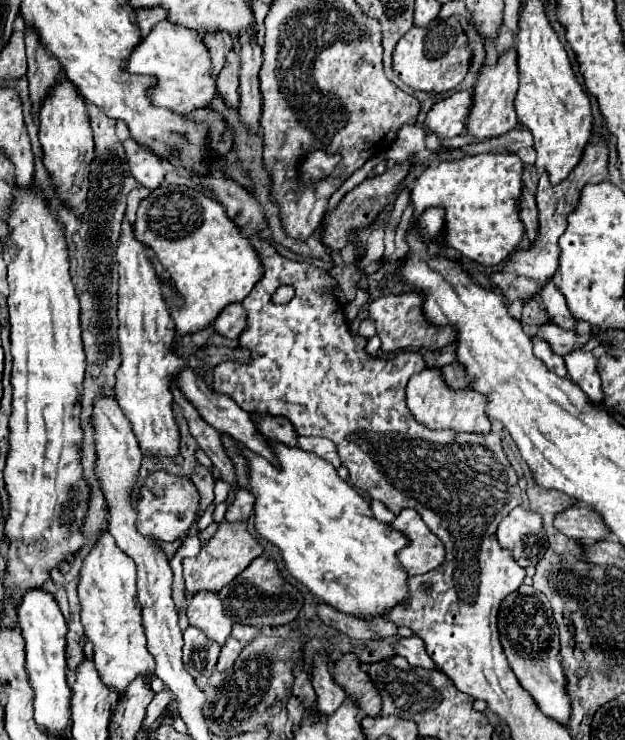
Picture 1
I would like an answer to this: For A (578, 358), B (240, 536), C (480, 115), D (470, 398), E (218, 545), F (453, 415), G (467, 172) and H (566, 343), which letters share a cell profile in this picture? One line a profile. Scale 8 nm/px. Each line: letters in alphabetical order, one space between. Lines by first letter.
A
B E
C
D F
G
H

